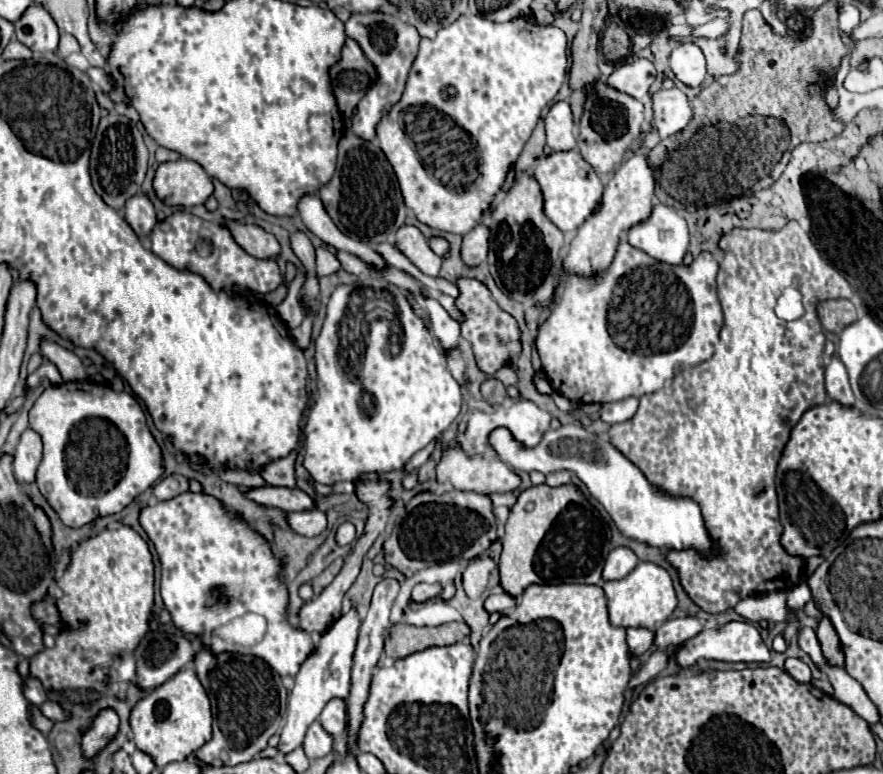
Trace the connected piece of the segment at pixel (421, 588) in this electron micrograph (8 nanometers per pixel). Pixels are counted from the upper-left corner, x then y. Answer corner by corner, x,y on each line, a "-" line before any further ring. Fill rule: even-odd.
419,583
419,585
415,585
415,589
411,593
411,599
413,601
427,601
427,599
439,595
439,593
441,593
441,585
439,583
433,583
433,585

